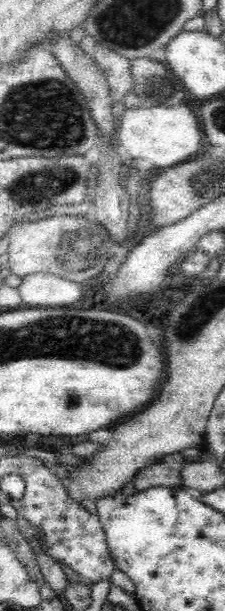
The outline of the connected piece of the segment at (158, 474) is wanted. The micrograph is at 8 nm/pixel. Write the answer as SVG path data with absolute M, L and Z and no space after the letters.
M179 452L161 457L156 464L147 466L137 473L134 477L135 489L144 491L160 486L183 488L180 474L186 463Z

